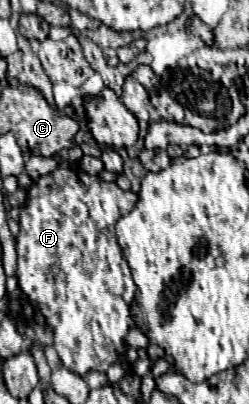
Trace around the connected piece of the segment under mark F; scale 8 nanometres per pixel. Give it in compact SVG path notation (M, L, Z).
M65 161L61 163L53 172L44 177L40 177L38 181L32 183L32 187L28 189L28 197L26 197L26 203L20 207L20 233L16 237L16 251L18 251L18 285L20 289L28 295L28 299L32 303L36 303L42 311L42 315L46 317L48 325L52 327L54 331L54 347L64 363L66 369L78 373L78 375L84 375L86 371L100 371L104 373L114 361L120 361L122 359L122 353L126 353L122 341L124 341L124 335L128 333L130 327L134 327L134 321L130 319L130 303L136 295L136 285L132 281L132 275L130 275L130 267L122 255L122 249L120 245L116 243L116 233L114 233L114 225L116 221L130 213L136 205L138 197L136 193L132 191L122 191L116 183L106 183L102 179L98 179L96 175L88 175L84 171L78 169L78 164L72 161Z

